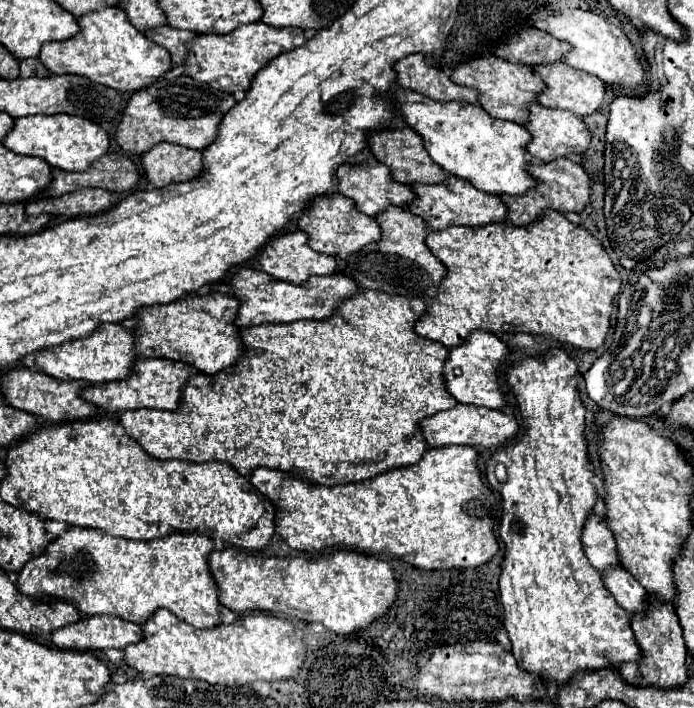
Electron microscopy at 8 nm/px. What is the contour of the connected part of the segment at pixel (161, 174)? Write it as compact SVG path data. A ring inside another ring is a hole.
M162 142L142 156L148 182L164 188L170 182L188 182L202 172L202 152Z

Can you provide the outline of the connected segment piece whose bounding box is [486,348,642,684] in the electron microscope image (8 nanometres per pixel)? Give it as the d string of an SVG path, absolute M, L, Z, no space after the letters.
M556 348L538 358L528 357L524 362L512 362L505 369L504 378L516 394L524 420L524 432L506 446L506 454L492 456L486 476L488 482L500 490L504 506L500 538L506 544L506 554L500 574L500 598L504 606L504 628L512 642L512 654L522 670L538 674L542 680L552 678L558 684L568 684L578 672L594 672L620 666L622 662L640 662L642 650L632 634L632 616L622 610L606 590L602 576L586 560L580 540L582 528L600 496L592 484L594 472L586 468L590 464L584 432L586 408L576 388L576 364L564 350Z

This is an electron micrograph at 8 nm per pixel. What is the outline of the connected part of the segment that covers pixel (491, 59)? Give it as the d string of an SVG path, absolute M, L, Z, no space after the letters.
M484 56L484 58L476 58L476 60L460 64L454 70L452 80L456 84L476 88L480 92L480 96L478 96L480 106L490 116L500 118L500 120L512 120L516 124L526 124L528 122L530 106L538 100L538 96L544 88L544 80L540 78L538 72L534 72L528 66L512 64L512 62L508 62L504 58L496 58L496 56Z

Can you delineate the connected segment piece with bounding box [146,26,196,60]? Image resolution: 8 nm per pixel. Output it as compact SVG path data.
M162 26L162 28L154 28L146 32L148 38L152 38L154 42L162 44L168 48L170 54L178 56L180 60L186 60L188 56L188 48L186 44L196 38L194 32L186 32L186 30L178 30L178 28L170 28L170 26Z

